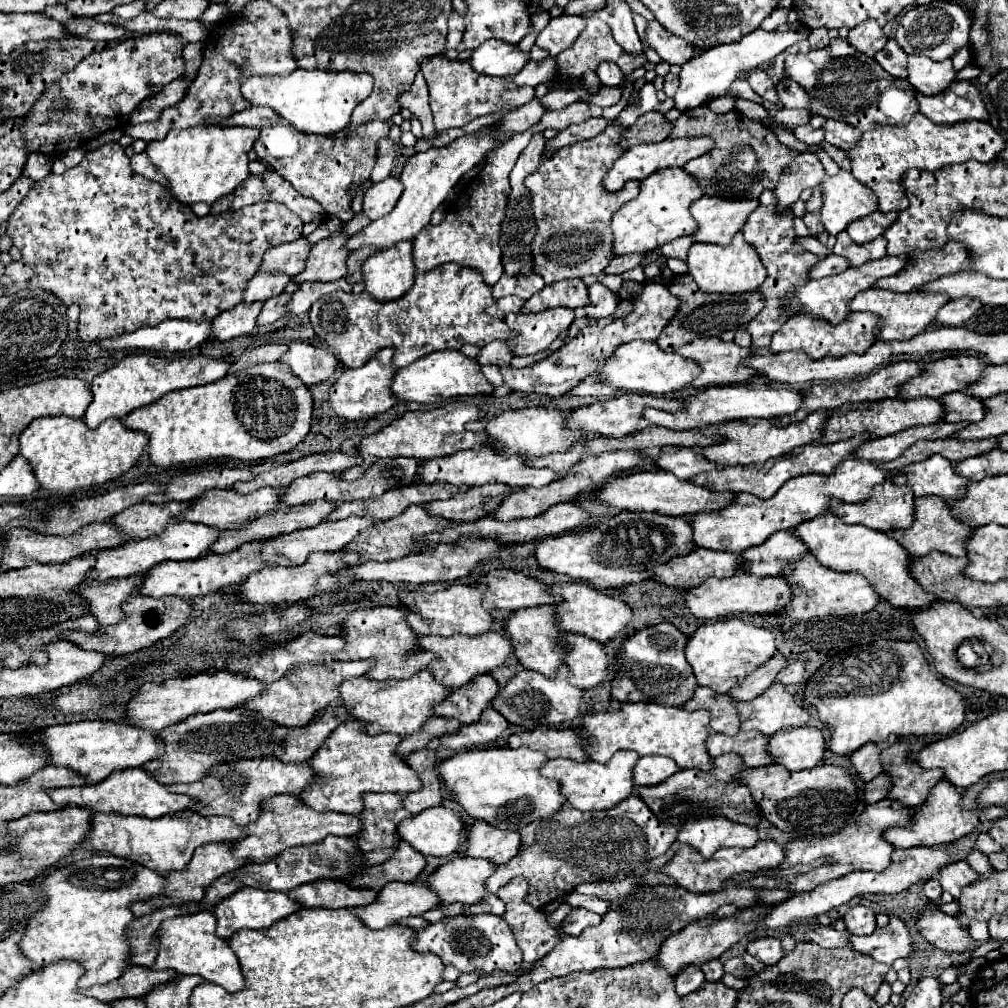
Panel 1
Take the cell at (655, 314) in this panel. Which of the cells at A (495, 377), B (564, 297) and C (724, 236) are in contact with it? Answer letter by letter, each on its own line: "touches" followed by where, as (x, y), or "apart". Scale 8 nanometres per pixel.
A: touches (502, 375)
B: apart
C: apart

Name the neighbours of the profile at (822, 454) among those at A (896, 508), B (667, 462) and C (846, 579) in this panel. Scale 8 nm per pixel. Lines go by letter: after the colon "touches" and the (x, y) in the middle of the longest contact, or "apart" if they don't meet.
A: apart
B: touches (702, 471)
C: apart

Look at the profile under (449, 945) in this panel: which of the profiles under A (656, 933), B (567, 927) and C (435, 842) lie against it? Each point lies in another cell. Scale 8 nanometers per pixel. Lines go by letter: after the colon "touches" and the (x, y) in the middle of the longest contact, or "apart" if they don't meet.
A: touches (520, 971)
B: apart
C: apart

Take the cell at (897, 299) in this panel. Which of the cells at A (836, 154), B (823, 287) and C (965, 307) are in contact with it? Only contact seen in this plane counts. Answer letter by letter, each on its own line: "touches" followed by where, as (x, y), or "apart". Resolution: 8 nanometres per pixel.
A: apart
B: touches (857, 295)
C: touches (938, 312)

